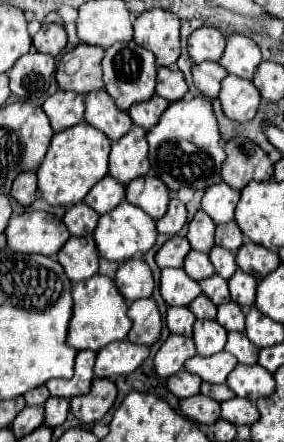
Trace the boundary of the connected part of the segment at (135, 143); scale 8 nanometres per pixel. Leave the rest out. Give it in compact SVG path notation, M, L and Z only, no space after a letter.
M133 126L127 136L111 144L109 174L121 184L129 184L133 178L145 176L149 168L151 164L149 164L147 130Z

